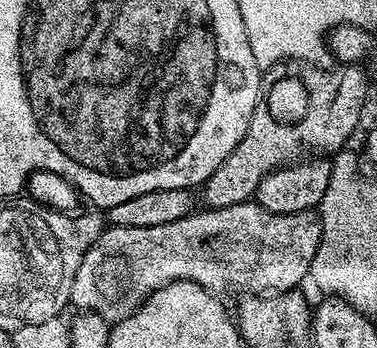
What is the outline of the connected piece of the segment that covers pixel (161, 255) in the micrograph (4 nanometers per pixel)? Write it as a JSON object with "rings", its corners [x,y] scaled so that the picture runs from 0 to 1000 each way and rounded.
{"rings":[[[668,572],[586,601],[544,598],[541,612],[531,609],[462,629],[462,641],[430,641],[430,652],[302,647],[279,655],[228,721],[196,790],[188,874],[204,876],[204,891],[257,899],[273,922],[305,928],[350,908],[401,842],[454,807],[512,807],[576,848],[711,848],[782,833],[825,787],[854,675],[846,609],[814,601],[788,612],[719,612]]]}

